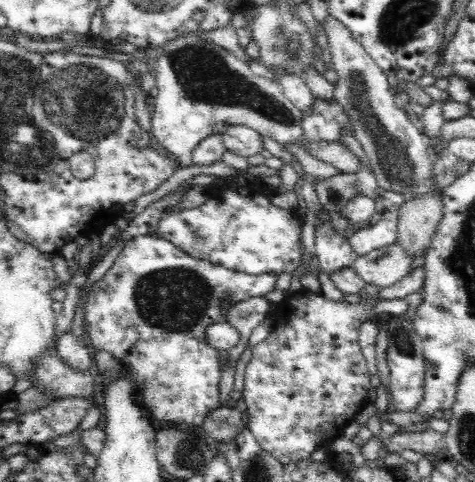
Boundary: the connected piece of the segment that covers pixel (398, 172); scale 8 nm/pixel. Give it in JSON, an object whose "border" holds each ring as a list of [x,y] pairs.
{"border":[[[329,16],[326,19],[324,30],[330,45],[332,65],[338,73],[338,81],[333,96],[344,107],[346,115],[352,117],[350,121],[352,121],[352,129],[354,129],[353,134],[371,160],[373,172],[376,174],[373,180],[378,182],[378,185],[385,191],[404,193],[405,201],[412,201],[412,198],[426,195],[429,191],[442,192],[438,186],[433,184],[432,171],[430,171],[432,170],[432,158],[426,153],[428,138],[419,134],[413,123],[407,118],[407,114],[396,108],[387,76],[372,61],[372,58],[365,52],[365,48],[352,39],[350,31],[344,25],[340,25],[334,17]]]}

